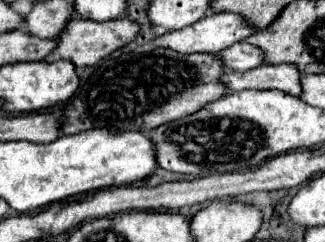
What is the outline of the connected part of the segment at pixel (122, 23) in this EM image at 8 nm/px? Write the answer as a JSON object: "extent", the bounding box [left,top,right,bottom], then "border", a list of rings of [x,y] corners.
{"extent":[44,16,138,68],"border":[[[72,16],[66,24],[66,28],[60,32],[56,38],[56,48],[50,52],[44,62],[56,62],[56,60],[70,60],[76,68],[92,66],[100,62],[102,58],[110,56],[114,50],[126,46],[132,42],[138,34],[138,24],[130,22],[128,18],[118,18],[118,20],[106,20],[106,22],[96,22],[96,20],[82,20],[78,16]]]}

